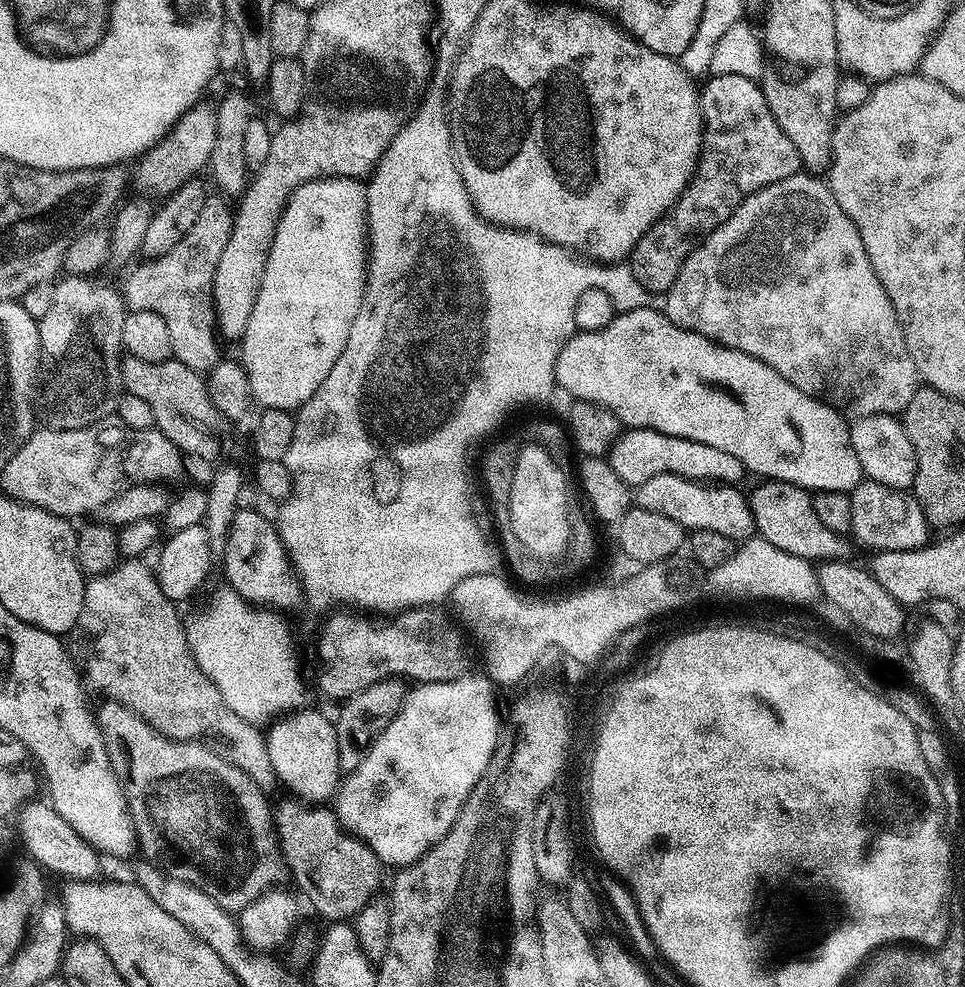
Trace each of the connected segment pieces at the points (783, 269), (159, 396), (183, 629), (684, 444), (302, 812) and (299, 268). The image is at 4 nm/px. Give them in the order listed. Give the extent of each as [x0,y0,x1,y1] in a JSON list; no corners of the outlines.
[[662,174,918,418],[120,355,224,460],[70,558,277,790],[606,428,746,486],[274,799,385,922],[242,176,368,413]]

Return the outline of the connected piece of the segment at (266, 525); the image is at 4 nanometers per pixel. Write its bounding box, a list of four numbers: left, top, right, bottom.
[222,509,300,605]

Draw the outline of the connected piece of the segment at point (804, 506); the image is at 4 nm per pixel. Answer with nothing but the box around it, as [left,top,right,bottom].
[750,480,849,562]

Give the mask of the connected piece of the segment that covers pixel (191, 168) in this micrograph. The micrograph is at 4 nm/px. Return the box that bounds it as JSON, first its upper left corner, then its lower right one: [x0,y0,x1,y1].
[130,102,216,202]

